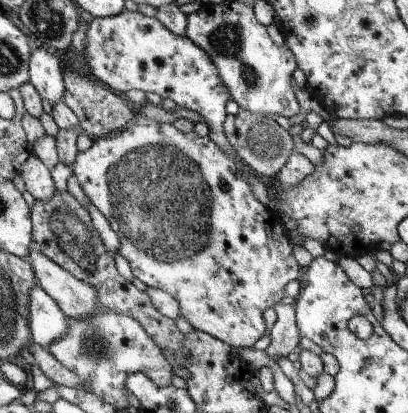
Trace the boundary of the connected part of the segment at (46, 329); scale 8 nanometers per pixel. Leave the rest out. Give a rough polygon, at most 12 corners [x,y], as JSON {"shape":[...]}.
{"shape":[[38,285],[30,290],[33,343],[50,344],[68,330],[68,318]]}

